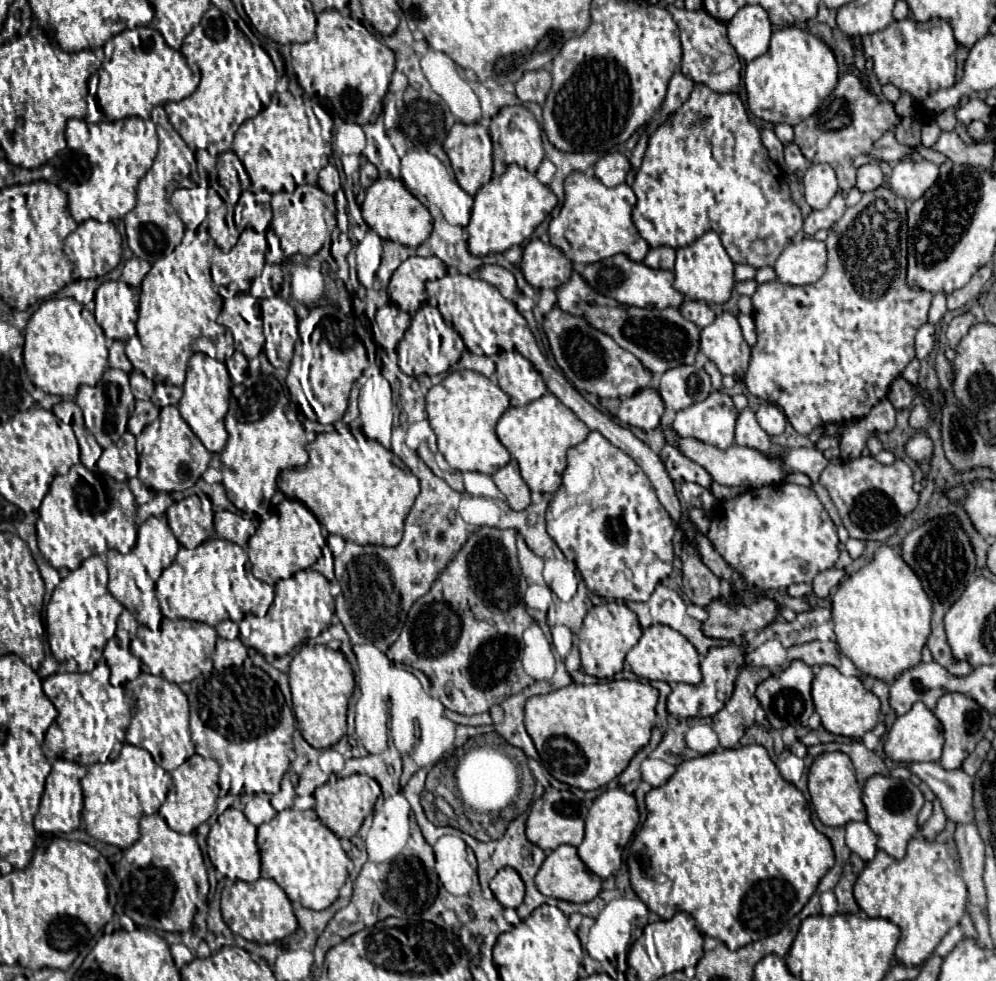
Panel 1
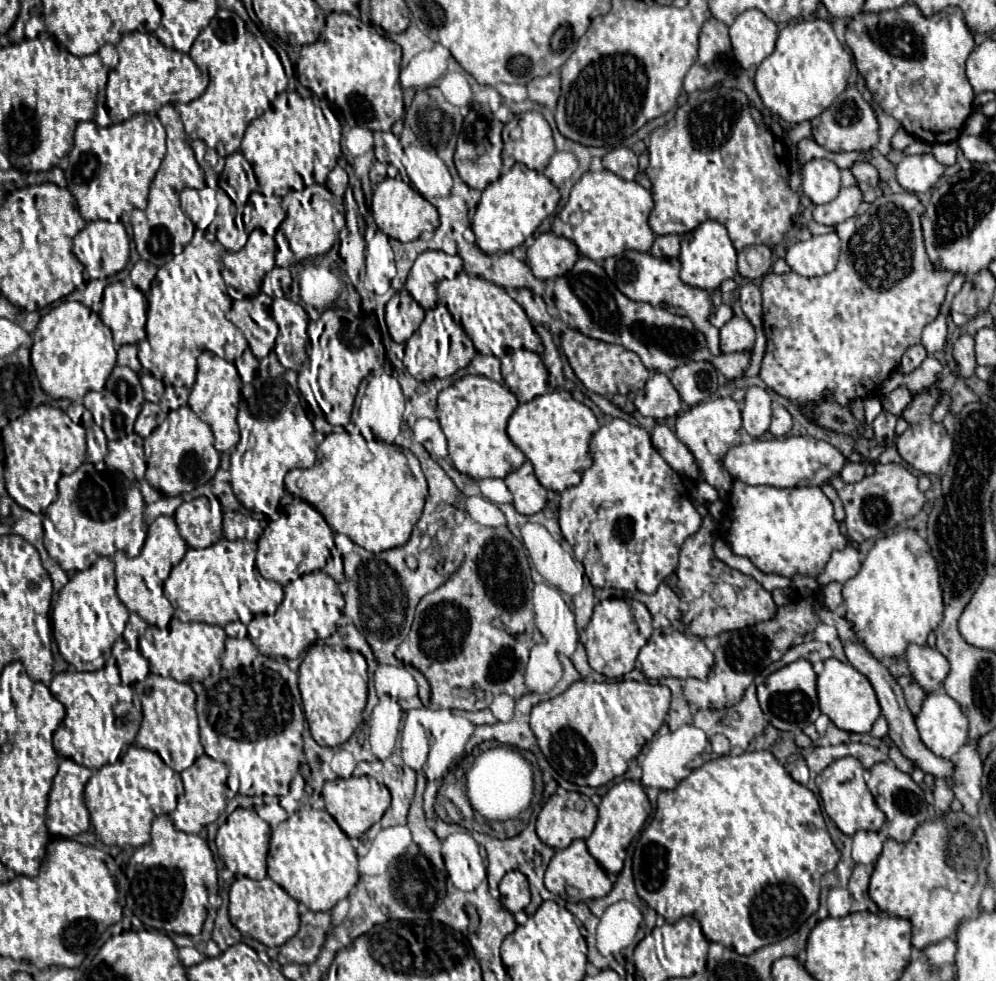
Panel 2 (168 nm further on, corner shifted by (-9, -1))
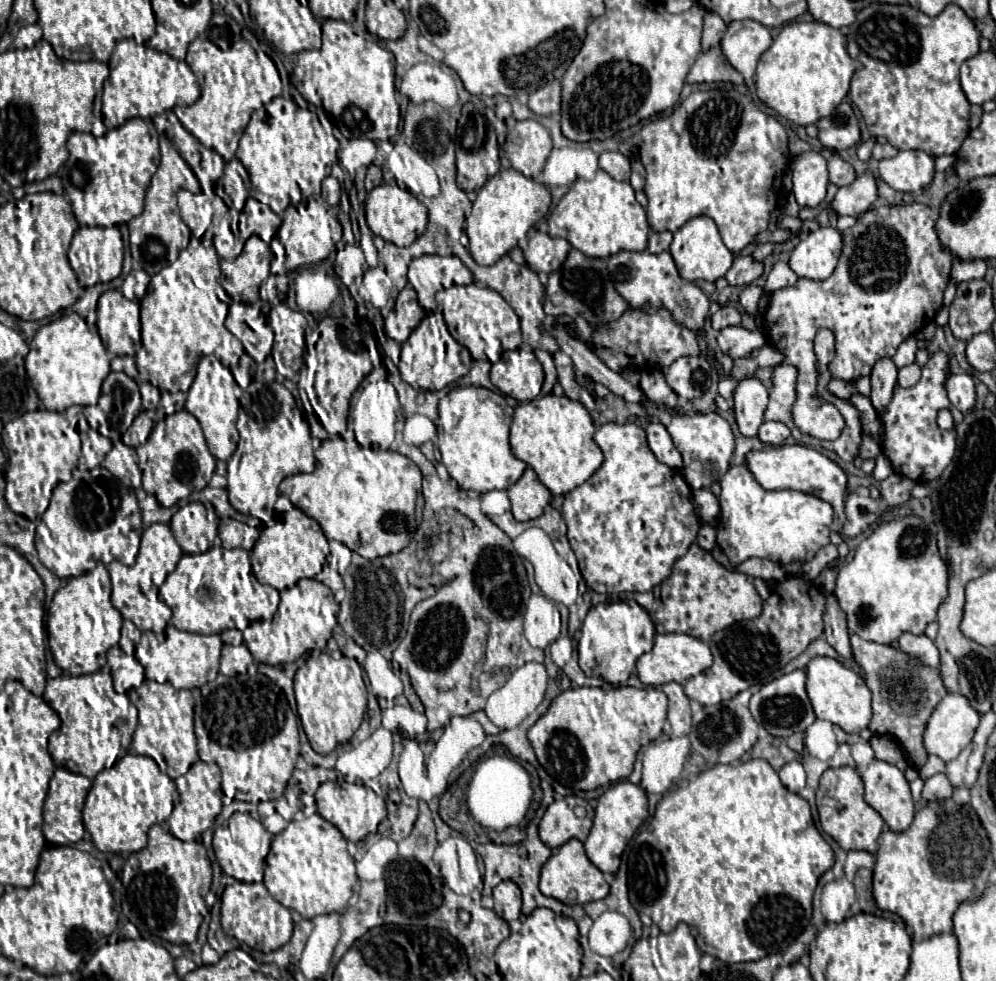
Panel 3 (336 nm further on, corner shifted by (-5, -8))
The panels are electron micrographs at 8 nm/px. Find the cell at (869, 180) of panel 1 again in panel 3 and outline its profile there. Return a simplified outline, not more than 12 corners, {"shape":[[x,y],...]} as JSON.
{"shape":[[840,156],[828,160],[828,176],[836,186],[852,184],[854,168]]}

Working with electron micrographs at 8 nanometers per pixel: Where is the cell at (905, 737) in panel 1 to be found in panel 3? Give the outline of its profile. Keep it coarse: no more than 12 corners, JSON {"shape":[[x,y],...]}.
{"shape":[[948,692],[928,720],[924,746],[944,762],[972,742],[980,712]]}

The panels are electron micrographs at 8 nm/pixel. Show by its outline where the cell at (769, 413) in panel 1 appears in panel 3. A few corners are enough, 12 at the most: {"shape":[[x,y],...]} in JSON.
{"shape":[[764,422],[758,430],[762,444],[780,446],[790,436],[786,424]]}

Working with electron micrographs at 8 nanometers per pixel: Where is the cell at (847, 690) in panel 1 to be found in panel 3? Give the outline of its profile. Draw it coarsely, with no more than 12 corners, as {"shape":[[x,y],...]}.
{"shape":[[842,662],[806,666],[816,718],[854,734],[872,718],[870,690]]}

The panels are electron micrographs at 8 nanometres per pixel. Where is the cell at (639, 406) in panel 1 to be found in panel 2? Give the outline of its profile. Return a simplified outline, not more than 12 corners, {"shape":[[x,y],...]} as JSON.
{"shape":[[656,373],[634,407],[658,423],[678,415],[682,401],[668,375]]}

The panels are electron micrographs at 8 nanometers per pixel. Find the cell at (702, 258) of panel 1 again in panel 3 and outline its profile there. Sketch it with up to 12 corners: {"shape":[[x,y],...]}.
{"shape":[[694,216],[674,232],[680,276],[716,282],[732,266],[714,220]]}

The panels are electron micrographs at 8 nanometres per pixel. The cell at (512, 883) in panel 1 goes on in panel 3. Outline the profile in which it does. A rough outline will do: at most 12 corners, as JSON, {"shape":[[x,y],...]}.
{"shape":[[510,880],[494,888],[494,912],[506,922],[520,918],[520,888]]}

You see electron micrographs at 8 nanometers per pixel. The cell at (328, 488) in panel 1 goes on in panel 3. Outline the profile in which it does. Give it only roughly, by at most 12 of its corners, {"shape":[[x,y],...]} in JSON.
{"shape":[[324,440],[278,490],[362,558],[410,544],[422,473]]}

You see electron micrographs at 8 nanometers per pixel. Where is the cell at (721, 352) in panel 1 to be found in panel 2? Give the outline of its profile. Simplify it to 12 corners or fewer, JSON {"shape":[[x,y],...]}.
{"shape":[[732,317],[720,329],[724,355],[750,351],[754,327]]}

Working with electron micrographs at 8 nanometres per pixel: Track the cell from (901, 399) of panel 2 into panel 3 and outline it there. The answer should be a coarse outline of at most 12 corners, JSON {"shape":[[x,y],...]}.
{"shape":[[920,366],[898,370],[898,384],[908,388],[920,380]]}

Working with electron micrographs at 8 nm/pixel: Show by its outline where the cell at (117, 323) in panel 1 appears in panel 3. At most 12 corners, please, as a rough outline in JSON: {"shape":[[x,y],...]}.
{"shape":[[118,290],[98,300],[98,332],[116,356],[134,356],[140,304]]}

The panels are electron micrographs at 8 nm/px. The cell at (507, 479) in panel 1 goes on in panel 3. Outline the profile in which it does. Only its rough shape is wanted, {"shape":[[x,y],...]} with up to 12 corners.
{"shape":[[532,468],[508,488],[516,520],[534,520],[550,490]]}

